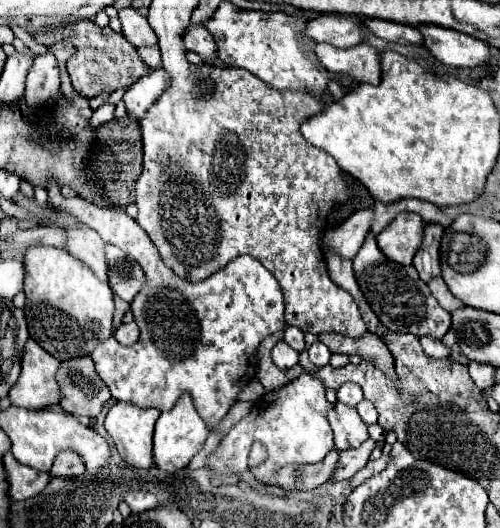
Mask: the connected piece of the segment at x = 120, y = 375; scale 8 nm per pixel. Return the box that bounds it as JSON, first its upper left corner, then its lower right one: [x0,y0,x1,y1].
[47,178,285,432]

